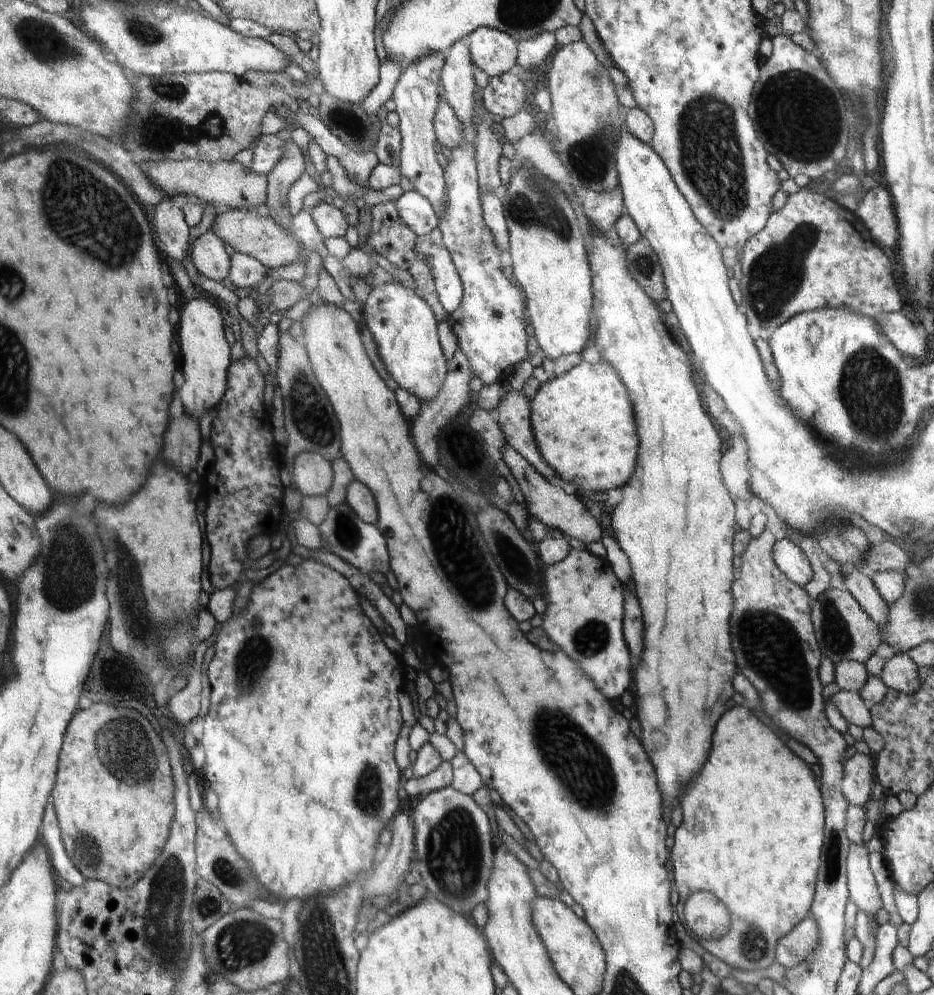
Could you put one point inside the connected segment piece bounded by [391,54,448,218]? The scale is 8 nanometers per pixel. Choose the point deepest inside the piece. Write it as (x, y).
(416, 93)

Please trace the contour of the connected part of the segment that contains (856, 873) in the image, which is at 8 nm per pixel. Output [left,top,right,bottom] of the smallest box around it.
[850,844,884,926]

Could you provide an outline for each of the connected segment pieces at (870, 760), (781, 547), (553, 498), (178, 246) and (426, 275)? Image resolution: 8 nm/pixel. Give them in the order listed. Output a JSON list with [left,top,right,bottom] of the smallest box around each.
[[842,752,875,807],[774,538,814,589],[499,444,603,545],[155,196,194,262],[408,255,449,323]]

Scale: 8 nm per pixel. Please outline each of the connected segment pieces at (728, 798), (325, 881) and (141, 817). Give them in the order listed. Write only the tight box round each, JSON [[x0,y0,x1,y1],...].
[[670,705,824,970],[201,560,402,902],[54,704,178,888]]

